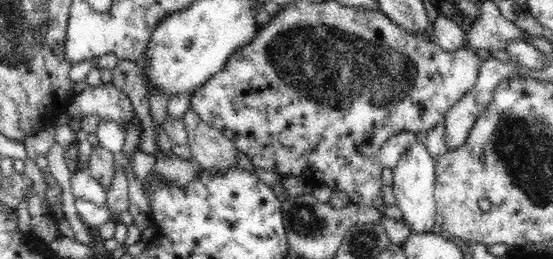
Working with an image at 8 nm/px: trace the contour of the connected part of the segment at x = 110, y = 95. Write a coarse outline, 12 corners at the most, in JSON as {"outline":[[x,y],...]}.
{"outline":[[108,83],[85,89],[67,104],[70,118],[98,115],[126,132],[135,110]]}

